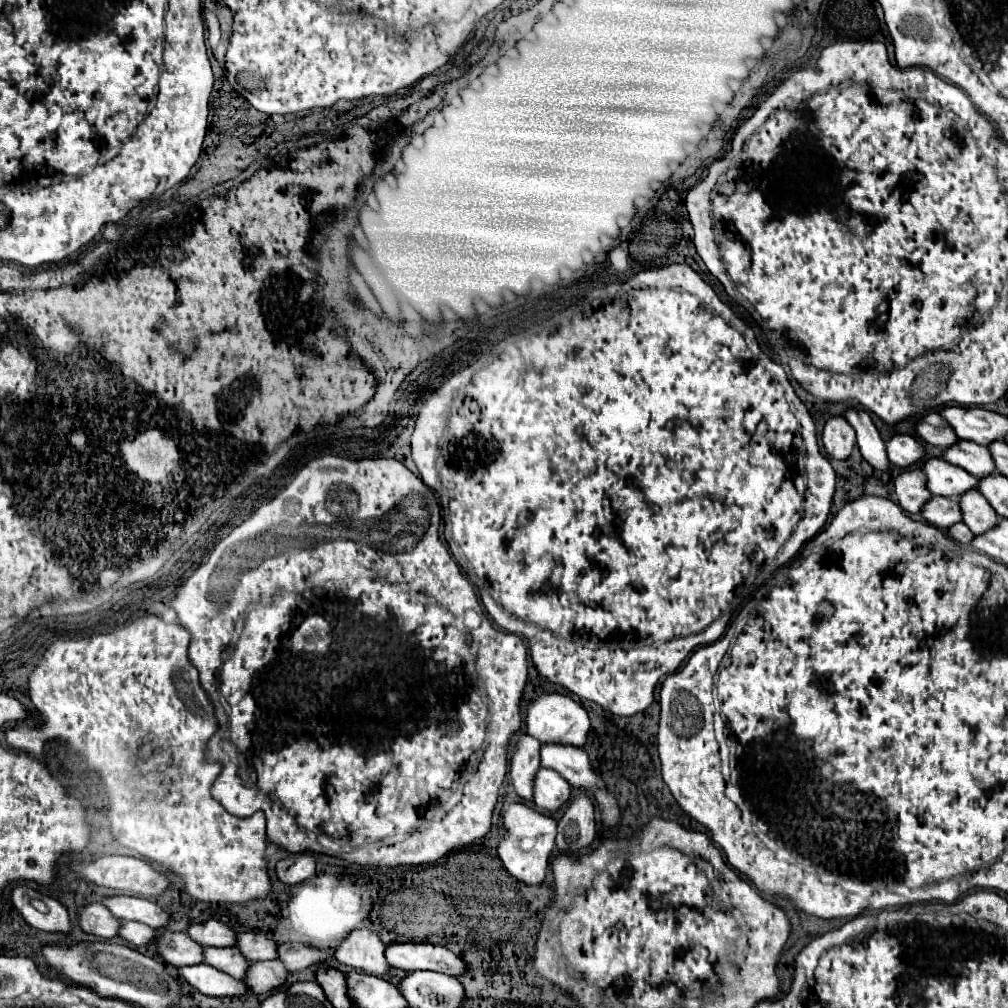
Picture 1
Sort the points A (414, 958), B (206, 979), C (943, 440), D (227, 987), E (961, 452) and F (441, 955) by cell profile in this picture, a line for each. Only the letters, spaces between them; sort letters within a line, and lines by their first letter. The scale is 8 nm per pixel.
A F
B D
C
E

